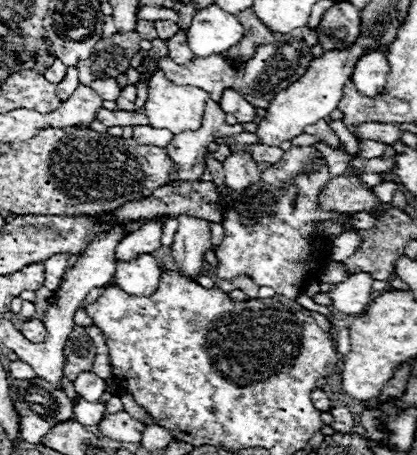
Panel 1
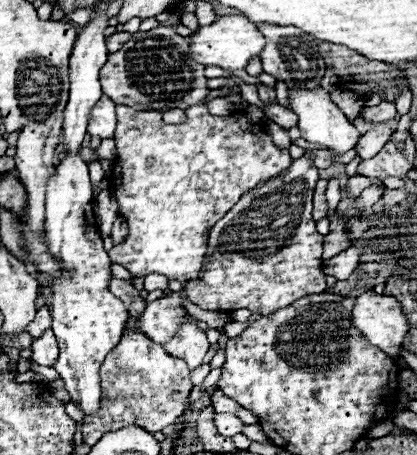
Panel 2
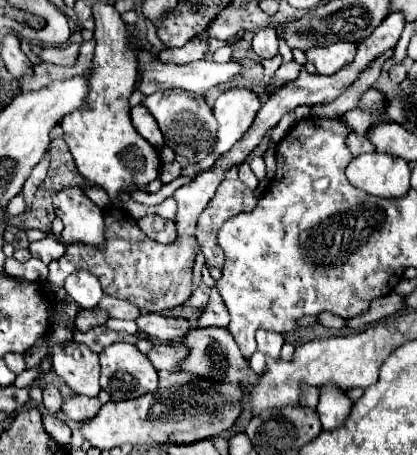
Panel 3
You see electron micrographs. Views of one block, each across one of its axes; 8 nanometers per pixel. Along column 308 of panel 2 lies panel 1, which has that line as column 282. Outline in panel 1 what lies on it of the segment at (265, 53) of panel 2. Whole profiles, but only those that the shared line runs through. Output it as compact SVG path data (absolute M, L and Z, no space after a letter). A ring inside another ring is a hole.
M298 28L286 36L278 34L278 44L264 44L262 48L258 48L252 60L244 62L244 66L238 68L230 66L230 62L226 62L224 56L194 58L188 64L176 64L166 56L166 58L158 58L156 70L162 70L166 78L178 86L198 86L206 90L210 98L216 102L220 100L226 88L234 88L256 108L266 108L280 90L288 88L304 74L304 70L312 60L312 46L316 44L316 40L318 40L316 32L310 32L308 28Z

